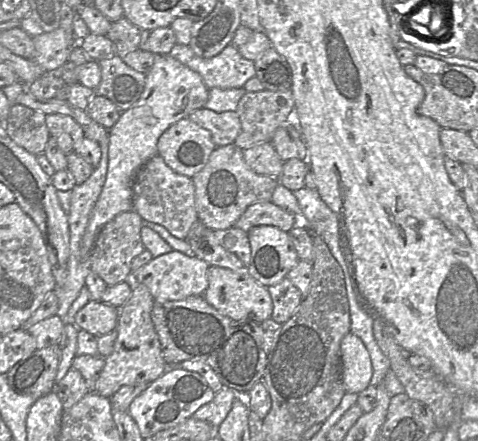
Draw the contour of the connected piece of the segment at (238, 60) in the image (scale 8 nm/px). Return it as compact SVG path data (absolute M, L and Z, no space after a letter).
M176 43L169 55L197 72L208 89L243 88L250 78L256 76L254 61L242 57L230 44L214 57L201 58L189 45Z

